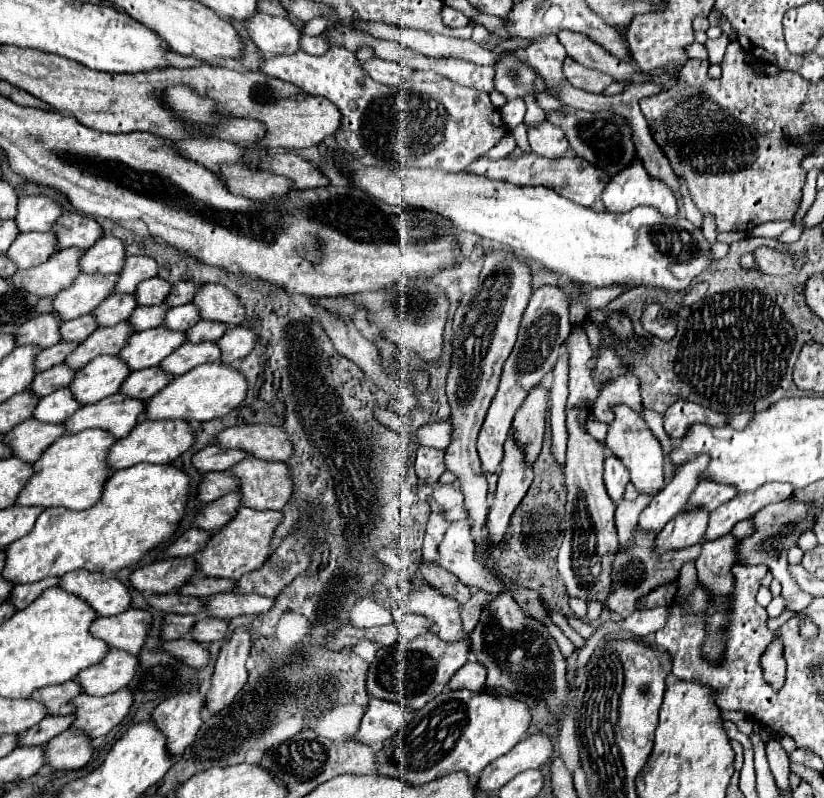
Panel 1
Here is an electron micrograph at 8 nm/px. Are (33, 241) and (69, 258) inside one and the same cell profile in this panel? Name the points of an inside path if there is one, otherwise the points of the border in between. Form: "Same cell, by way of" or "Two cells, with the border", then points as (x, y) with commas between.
Two cells, with the border (18, 270), (30, 269), (31, 267), (42, 265), (43, 263), (45, 263), (45, 261), (48, 261), (58, 251), (58, 249)

